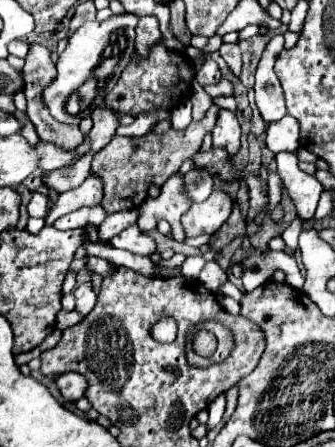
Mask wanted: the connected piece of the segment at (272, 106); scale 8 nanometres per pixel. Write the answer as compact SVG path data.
M275 36L269 42L267 50L263 52L263 58L261 58L261 62L257 66L257 74L255 74L255 104L261 112L261 118L267 124L273 124L287 114L283 88L281 88L279 78L273 72L275 60L281 50L283 50L283 36Z

